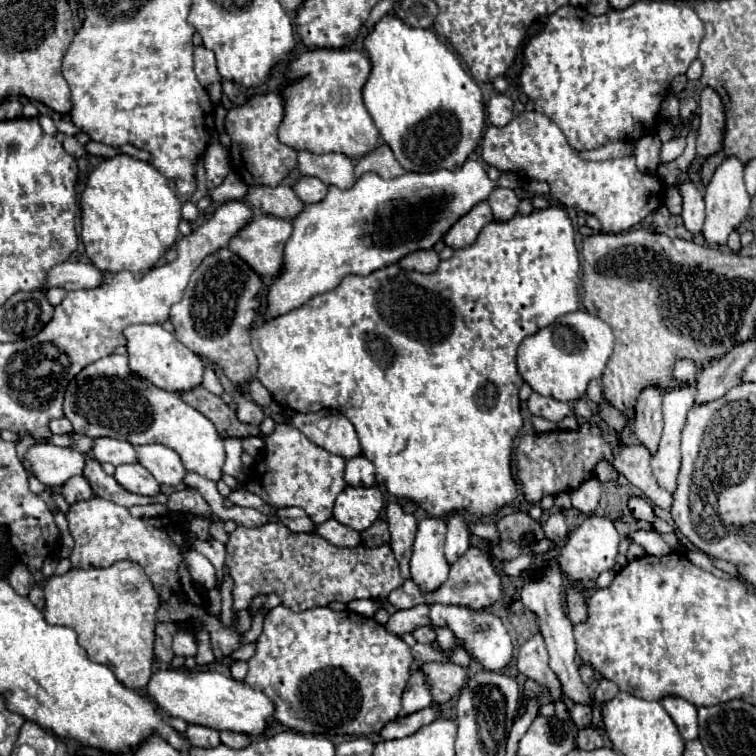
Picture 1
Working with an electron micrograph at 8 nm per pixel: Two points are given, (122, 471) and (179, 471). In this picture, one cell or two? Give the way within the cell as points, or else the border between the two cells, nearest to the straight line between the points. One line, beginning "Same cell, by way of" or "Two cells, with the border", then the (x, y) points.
Two cells, with the border (138, 462), (154, 476), (158, 483), (164, 486), (164, 489)

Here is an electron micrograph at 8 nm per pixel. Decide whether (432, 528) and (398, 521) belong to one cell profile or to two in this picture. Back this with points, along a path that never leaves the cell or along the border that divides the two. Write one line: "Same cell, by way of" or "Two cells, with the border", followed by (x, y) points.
Two cells, with the border (411, 578), (409, 564), (411, 564), (410, 559), (412, 556), (414, 539), (417, 533), (418, 519)

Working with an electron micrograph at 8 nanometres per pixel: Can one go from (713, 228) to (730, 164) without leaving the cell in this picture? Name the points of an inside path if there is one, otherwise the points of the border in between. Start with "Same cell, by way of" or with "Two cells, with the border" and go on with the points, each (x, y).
Same cell, by way of (716, 217), (718, 188)

